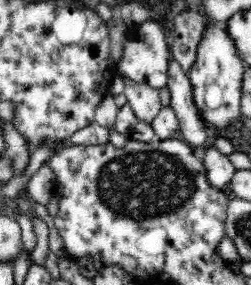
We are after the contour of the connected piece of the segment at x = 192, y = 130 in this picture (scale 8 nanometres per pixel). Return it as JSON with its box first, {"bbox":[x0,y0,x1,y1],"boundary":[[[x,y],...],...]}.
{"bbox":[167,59,208,148],"boundary":[[[171,59],[167,73],[167,88],[171,95],[169,106],[176,113],[184,141],[193,148],[206,145],[206,142],[208,142],[208,128],[199,115],[186,71],[176,59]]]}

